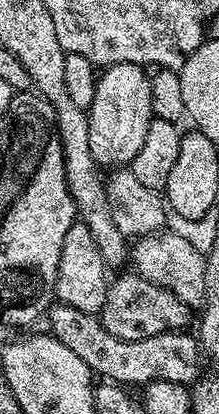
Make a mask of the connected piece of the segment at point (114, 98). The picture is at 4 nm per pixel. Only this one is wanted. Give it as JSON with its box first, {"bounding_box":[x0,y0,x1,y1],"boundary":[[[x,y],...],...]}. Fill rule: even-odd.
{"bounding_box":[87,63,154,169],"boundary":[[[116,63],[99,72],[92,104],[87,107],[90,153],[101,169],[124,169],[138,157],[146,129],[154,118],[150,105],[149,72],[138,63]]]}

